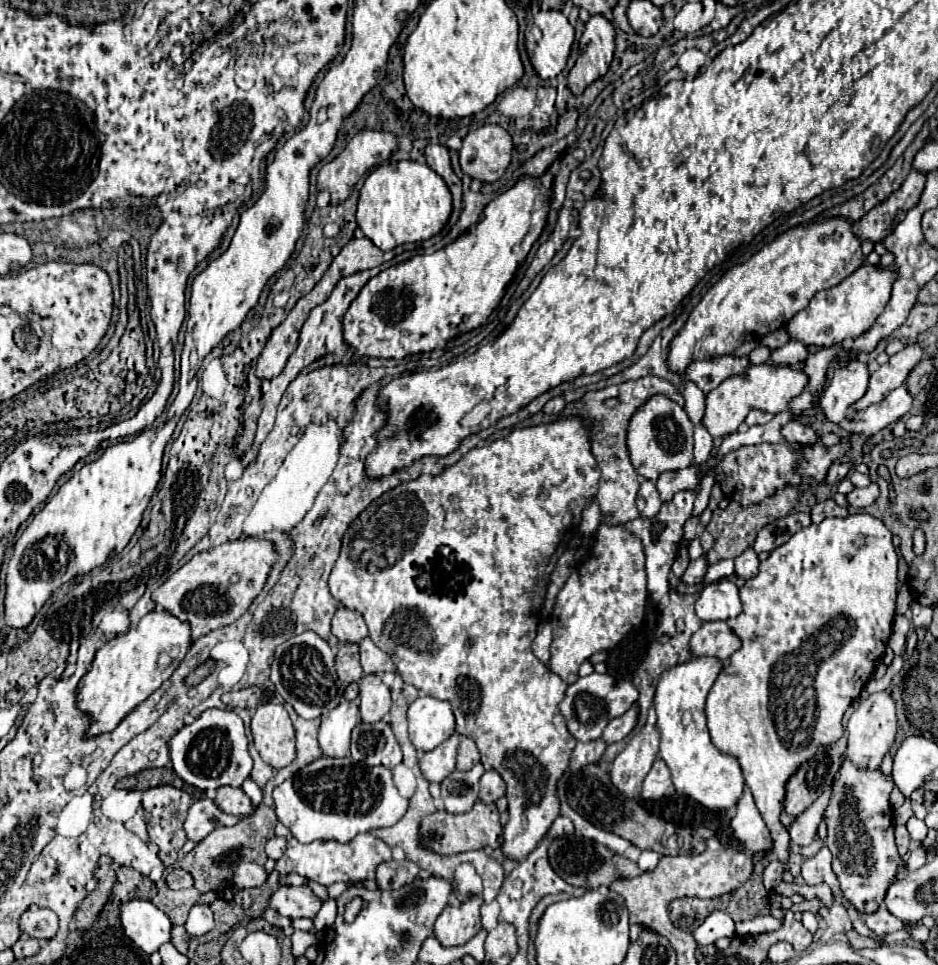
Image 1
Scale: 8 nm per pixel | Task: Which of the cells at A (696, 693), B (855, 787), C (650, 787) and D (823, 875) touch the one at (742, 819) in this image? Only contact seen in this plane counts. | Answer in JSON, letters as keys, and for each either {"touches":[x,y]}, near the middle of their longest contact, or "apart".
{"A":{"touches":[740,798]},"B":"apart","C":"apart","D":"apart"}

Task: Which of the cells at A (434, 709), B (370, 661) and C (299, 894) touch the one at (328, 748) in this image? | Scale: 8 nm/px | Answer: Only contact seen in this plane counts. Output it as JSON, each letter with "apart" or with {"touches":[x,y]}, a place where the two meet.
{"A":"apart","B":"apart","C":"apart"}

